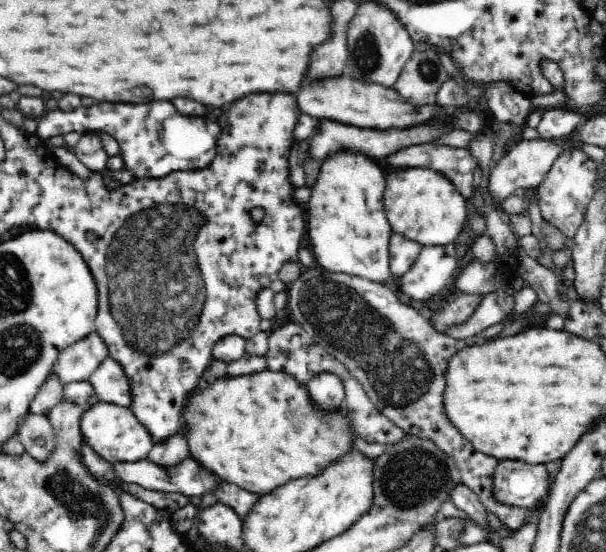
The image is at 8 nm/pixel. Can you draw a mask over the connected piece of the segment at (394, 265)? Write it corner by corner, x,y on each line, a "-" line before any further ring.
391,231
389,239
389,266
394,278
401,277
411,269
424,244
407,239
401,233

